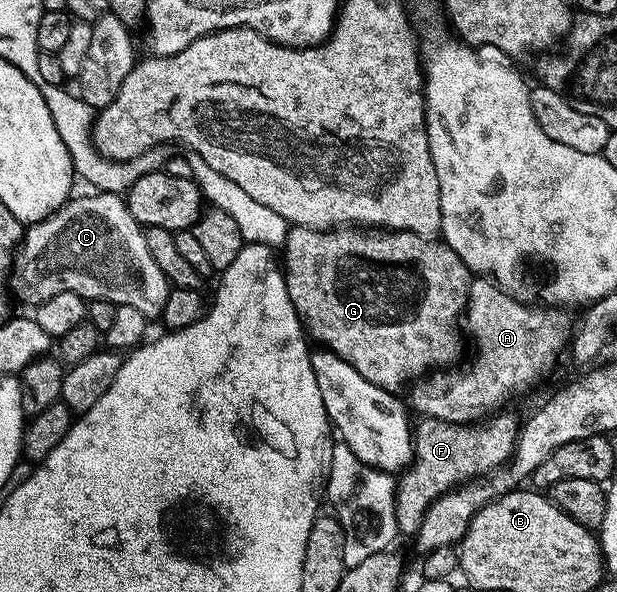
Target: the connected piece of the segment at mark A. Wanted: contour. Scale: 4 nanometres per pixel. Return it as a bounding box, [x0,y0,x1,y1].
[409,277,574,426]

